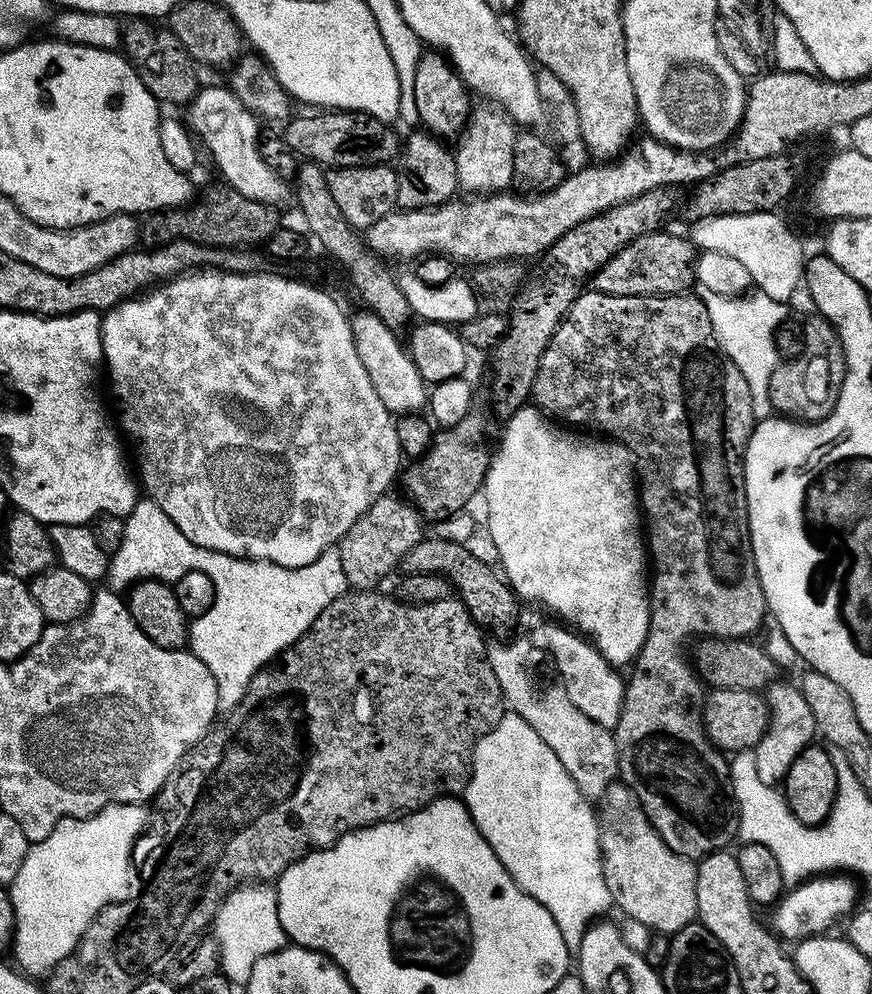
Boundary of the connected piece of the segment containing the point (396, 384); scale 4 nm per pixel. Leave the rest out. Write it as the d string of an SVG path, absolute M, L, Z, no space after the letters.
M360 310L356 317L353 315L350 323L354 350L358 350L358 359L362 361L362 366L366 366L366 374L370 374L370 382L374 382L374 390L378 398L382 398L386 410L393 414L419 413L427 405L430 392L401 337L399 340L393 328L367 310Z

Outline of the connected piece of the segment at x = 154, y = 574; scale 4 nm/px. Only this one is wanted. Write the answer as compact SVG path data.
M151 498L137 499L134 510L124 520L122 546L118 546L118 550L111 553L107 583L112 583L109 585L116 590L127 589L137 580L160 580L175 584L184 577L185 572L205 572L211 578L216 591L210 610L189 623L188 644L191 652L202 661L216 680L218 702L224 710L238 706L256 672L269 662L275 661L285 648L300 639L318 618L318 614L322 614L322 610L326 610L330 602L343 596L346 591L339 547L327 548L325 552L318 554L318 558L314 558L314 562L297 568L268 564L265 560L227 556L190 542L186 534L182 534L182 530L178 530L178 526L174 526L174 522L166 518L164 511Z

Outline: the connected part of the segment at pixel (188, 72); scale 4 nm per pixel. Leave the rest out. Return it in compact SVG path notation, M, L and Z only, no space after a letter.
M136 18L123 29L122 52L138 78L150 90L150 94L161 105L181 104L187 106L202 87L202 81L196 77L198 71L192 56L182 46L171 28L161 26L148 18Z

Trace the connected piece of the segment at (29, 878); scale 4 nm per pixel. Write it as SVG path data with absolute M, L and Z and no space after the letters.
M108 804L94 816L67 816L57 822L45 840L35 841L29 847L22 862L22 872L10 885L12 912L16 916L14 943L10 952L16 955L15 963L21 973L32 978L37 978L43 972L51 973L56 964L67 961L69 954L76 949L77 937L52 936L52 924L64 932L83 933L100 909L110 903L110 896L100 881L100 872L124 872L134 864L134 845L138 839L136 812L138 808L134 804Z

